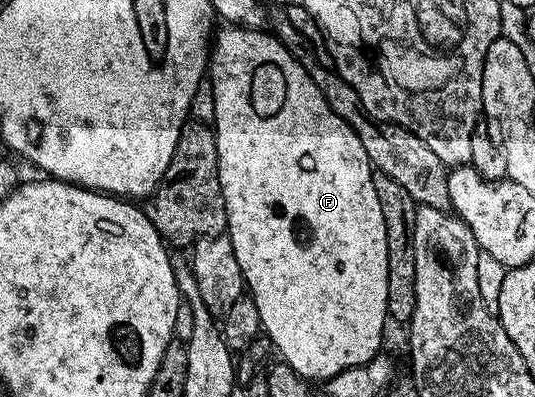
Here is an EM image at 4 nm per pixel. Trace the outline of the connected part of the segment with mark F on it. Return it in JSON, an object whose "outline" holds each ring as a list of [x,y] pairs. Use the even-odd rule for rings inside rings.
{"outline":[[[225,25],[216,32],[207,56],[207,80],[214,89],[214,119],[212,128],[217,136],[217,160],[219,161],[219,185],[223,189],[223,201],[227,209],[227,234],[235,249],[235,261],[239,263],[241,278],[248,294],[259,309],[261,331],[269,334],[277,346],[280,358],[306,381],[324,381],[352,367],[371,361],[382,350],[381,334],[387,324],[387,225],[383,225],[383,209],[375,193],[373,180],[375,168],[363,149],[363,141],[327,105],[319,85],[311,81],[307,69],[288,52],[280,40],[268,30],[252,27]]]}

